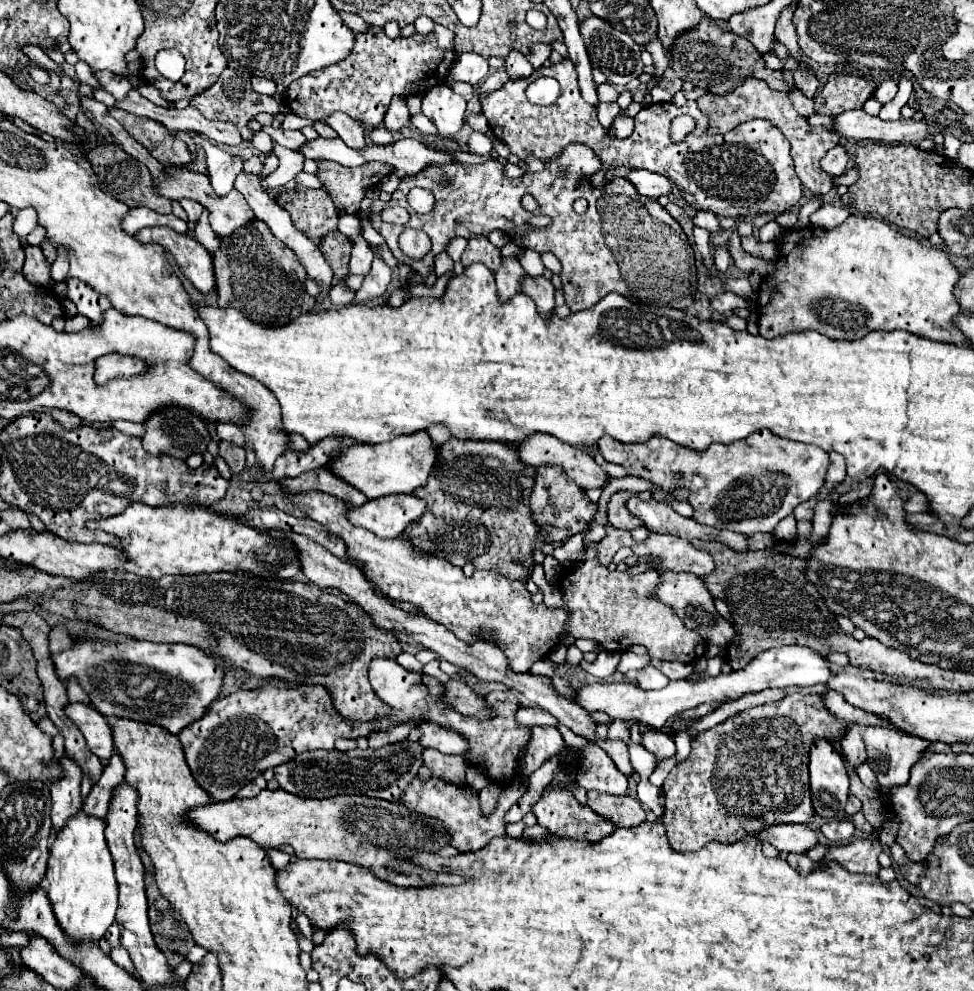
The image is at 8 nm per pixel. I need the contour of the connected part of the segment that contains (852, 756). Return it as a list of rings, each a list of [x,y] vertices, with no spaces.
[[[850,723],[850,727],[848,727],[848,731],[844,733],[844,737],[842,737],[842,751],[844,751],[844,755],[846,755],[846,761],[848,761],[848,765],[856,771],[860,765],[864,765],[866,763],[866,747],[864,747],[864,741],[862,741],[862,733],[860,733],[860,727],[858,725],[854,725],[854,723]]]

